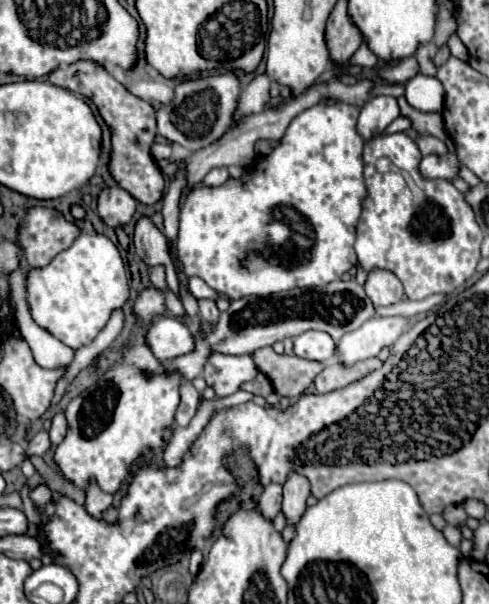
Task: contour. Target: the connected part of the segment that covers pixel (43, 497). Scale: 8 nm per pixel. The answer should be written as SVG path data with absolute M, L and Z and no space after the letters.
M38 484L36 488L30 490L30 500L32 500L34 508L36 508L38 512L42 512L44 506L52 500L52 490L50 490L46 484Z

